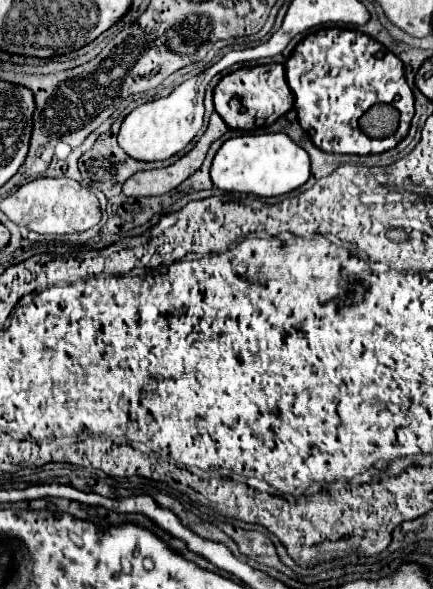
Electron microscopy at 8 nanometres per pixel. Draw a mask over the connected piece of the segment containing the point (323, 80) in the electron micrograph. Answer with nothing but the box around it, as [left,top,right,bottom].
[286,28,414,154]

